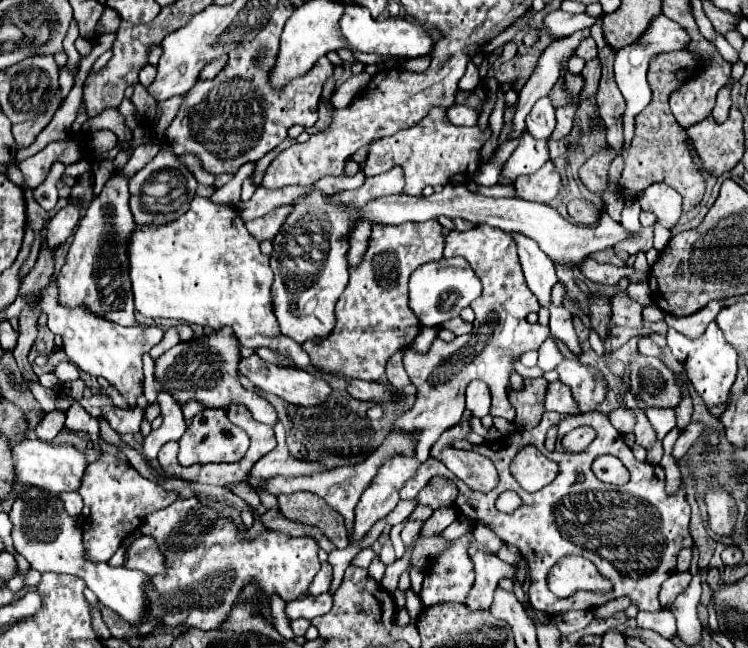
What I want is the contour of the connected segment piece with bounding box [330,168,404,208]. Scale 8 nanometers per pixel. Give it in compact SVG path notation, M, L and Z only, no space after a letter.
M392 168L390 172L378 174L378 176L366 176L364 184L358 190L344 190L330 196L330 200L338 200L338 204L368 204L370 200L390 196L390 194L402 194L404 178L402 168Z

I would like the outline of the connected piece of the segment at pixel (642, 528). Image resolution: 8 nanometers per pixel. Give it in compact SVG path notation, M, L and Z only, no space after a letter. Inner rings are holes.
M546 412L540 424L534 426L532 430L516 430L508 434L508 444L506 440L500 440L500 442L476 446L476 450L488 456L498 470L500 482L492 492L488 494L472 492L436 458L428 458L414 478L408 480L400 491L400 496L414 498L434 476L450 478L458 486L454 510L458 512L458 518L464 518L472 524L472 528L464 536L450 540L448 548L440 552L438 560L434 560L434 564L430 566L430 572L426 572L420 590L420 598L426 606L442 604L442 602L466 602L466 596L474 586L474 570L472 570L472 560L466 554L466 546L470 546L474 540L472 536L474 528L478 524L486 524L506 544L516 546L528 558L530 578L532 578L530 604L536 610L542 610L546 614L558 614L566 610L588 610L604 604L602 594L598 592L594 594L576 592L566 600L560 600L550 592L548 570L562 556L582 556L586 560L592 560L592 564L598 566L598 572L602 572L602 576L608 576L608 580L614 584L614 592L604 594L608 600L618 596L630 596L640 610L656 612L662 608L658 602L658 590L662 582L676 572L678 552L694 544L688 528L690 504L686 500L686 484L682 482L676 494L666 494L664 468L650 462L638 462L632 456L630 448L626 446L622 434L608 420L608 416L604 416L602 412L590 412L580 416L562 416L558 412ZM578 424L590 424L598 432L598 436L582 454L564 454L560 446L560 436L564 436L568 430L576 428ZM552 426L558 428L558 442L556 442L556 450L550 452L550 460L556 460L560 464L558 476L554 478L554 482L550 482L546 488L538 490L536 494L522 492L522 488L518 486L518 482L512 478L508 470L508 464L516 454L516 446L534 444L538 446L538 450L546 450L544 438ZM600 454L614 454L622 462L630 462L630 482L626 486L604 484L592 474L590 464ZM580 474L586 474L586 480L582 484L578 480ZM504 490L514 490L522 498L522 504L512 514L502 514L494 506L498 494Z

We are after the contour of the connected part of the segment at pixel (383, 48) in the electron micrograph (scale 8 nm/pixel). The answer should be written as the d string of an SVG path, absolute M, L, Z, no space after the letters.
M348 4L344 8L342 20L340 20L340 34L346 40L348 50L358 50L358 52L378 52L378 54L392 54L392 56L424 56L432 52L434 42L430 40L428 32L422 26L410 24L406 20L374 20L366 8Z

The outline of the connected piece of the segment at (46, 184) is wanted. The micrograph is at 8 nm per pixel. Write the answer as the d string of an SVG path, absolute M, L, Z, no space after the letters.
M62 162L54 164L54 168L50 168L50 176L34 190L36 202L46 211L53 209L58 202L56 185L58 180L60 180L60 176L64 174L64 168L66 168L66 164L62 164Z

